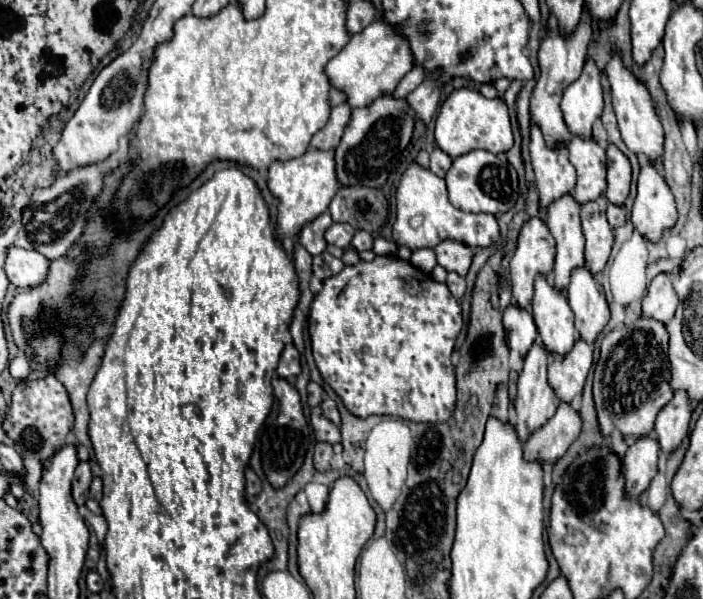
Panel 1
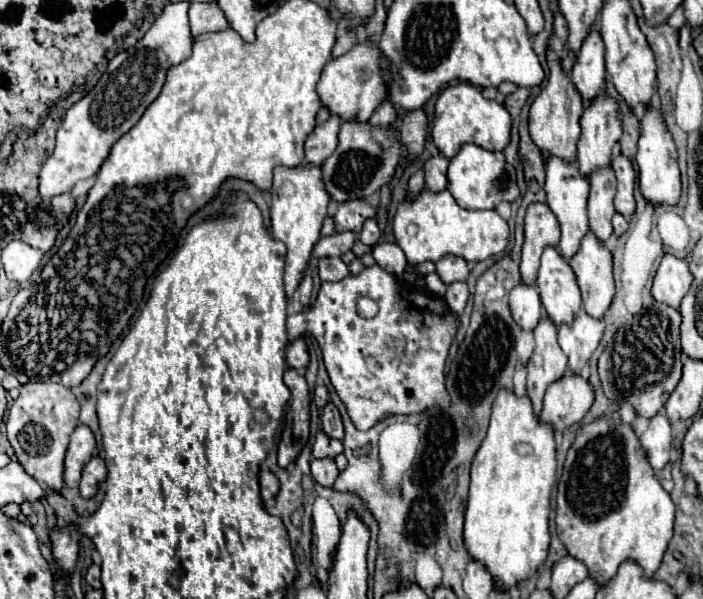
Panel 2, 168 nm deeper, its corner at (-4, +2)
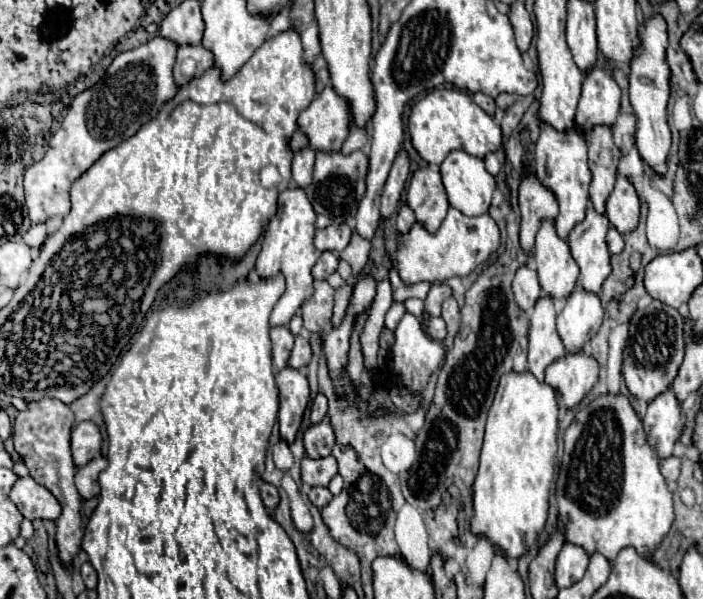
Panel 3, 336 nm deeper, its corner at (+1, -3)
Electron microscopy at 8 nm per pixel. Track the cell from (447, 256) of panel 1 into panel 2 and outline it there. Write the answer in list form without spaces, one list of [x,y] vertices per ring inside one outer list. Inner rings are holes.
[[[447,256],[441,258],[437,264],[437,274],[443,280],[443,284],[453,284],[453,282],[465,282],[469,276],[469,268],[467,262],[463,262],[463,258],[455,258],[455,256]]]

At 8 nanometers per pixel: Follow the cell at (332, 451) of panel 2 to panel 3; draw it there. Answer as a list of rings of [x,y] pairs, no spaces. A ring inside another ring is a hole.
[[[306,455],[302,459],[302,481],[308,487],[314,487],[314,485],[326,487],[336,473],[338,473],[338,463],[332,455],[322,457],[322,459],[310,459]]]

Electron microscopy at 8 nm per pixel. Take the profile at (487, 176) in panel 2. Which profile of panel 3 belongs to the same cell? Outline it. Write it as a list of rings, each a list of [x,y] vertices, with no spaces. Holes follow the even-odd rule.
[[[452,151],[440,165],[442,181],[448,193],[448,201],[452,207],[462,211],[464,215],[484,215],[490,209],[490,199],[496,189],[496,179],[490,175],[484,167],[484,161],[480,157],[472,157],[466,151]]]

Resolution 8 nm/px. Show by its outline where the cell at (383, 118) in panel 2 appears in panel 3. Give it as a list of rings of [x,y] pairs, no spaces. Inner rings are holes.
[[[352,127],[350,129],[350,135],[348,135],[348,139],[344,141],[344,145],[342,145],[342,153],[352,153],[352,151],[356,151],[356,149],[366,149],[368,143],[370,141],[370,137],[368,137],[368,129],[366,127]]]

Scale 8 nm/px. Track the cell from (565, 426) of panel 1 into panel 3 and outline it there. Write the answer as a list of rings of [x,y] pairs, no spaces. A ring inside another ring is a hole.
[[[584,353],[566,355],[546,369],[546,385],[554,387],[558,405],[574,409],[598,381],[598,363]]]

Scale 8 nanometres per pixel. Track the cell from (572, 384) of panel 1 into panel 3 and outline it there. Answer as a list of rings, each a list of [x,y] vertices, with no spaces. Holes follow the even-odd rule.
[[[576,287],[558,315],[558,335],[568,353],[574,355],[574,351],[584,349],[584,345],[598,333],[602,315],[604,309],[600,297]]]

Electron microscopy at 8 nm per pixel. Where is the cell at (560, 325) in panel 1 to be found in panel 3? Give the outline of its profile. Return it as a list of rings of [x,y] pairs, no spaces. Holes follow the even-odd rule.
[[[542,221],[536,235],[534,259],[542,291],[554,301],[566,299],[566,295],[576,287],[578,265],[570,255],[568,243],[558,239],[552,221]]]

